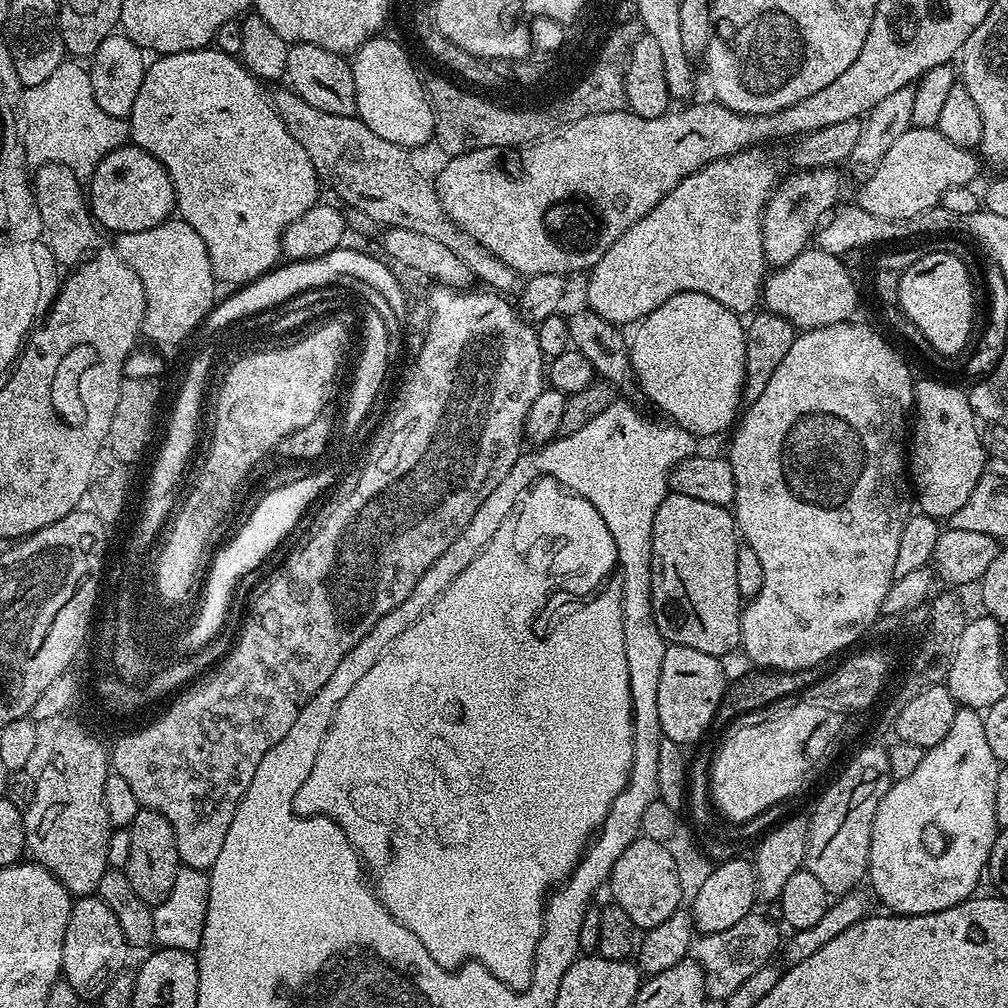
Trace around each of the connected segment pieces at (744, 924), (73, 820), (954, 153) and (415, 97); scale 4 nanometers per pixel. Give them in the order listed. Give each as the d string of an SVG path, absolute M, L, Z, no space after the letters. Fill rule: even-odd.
M748 913L727 930L703 933L695 939L692 956L703 971L705 993L711 999L726 1001L756 970L772 960L775 951L779 951L782 944L779 925L765 913L758 913Z
M68 724L60 733L55 733L52 740L58 749L56 750L56 757L58 759L52 760L48 767L41 768L39 775L35 777L36 789L32 792L32 801L29 802L28 808L23 809L22 815L24 817L24 842L26 845L26 852L35 863L40 864L46 870L50 870L54 874L54 878L58 878L58 882L62 882L62 886L74 898L81 896L93 895L99 889L102 882L102 874L109 871L108 859L106 858L106 850L108 849L108 833L110 825L108 823L108 815L106 814L106 778L110 774L110 752L104 744L91 732L88 728L83 728L80 724Z
M914 128L906 130L890 150L880 159L880 163L875 165L872 177L860 188L860 198L858 204L866 211L876 214L880 218L905 222L919 216L924 211L928 211L940 204L940 199L951 187L962 187L971 185L972 179L976 176L980 164L976 161L977 153L970 148L954 146L941 134L937 128Z
M377 34L351 57L356 87L356 116L387 142L407 150L420 148L433 139L436 131L434 110L430 110L421 73L416 73L408 52L396 40Z

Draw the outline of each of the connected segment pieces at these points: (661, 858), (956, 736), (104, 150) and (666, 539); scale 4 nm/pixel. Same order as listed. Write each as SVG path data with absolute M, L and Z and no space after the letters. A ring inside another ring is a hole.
M643 835L639 840L630 842L630 846L626 846L626 851L618 857L618 862L614 862L614 870L608 875L606 888L607 891L612 891L611 899L615 904L626 910L630 922L634 922L640 930L658 926L658 922L666 922L666 918L673 916L681 907L680 895L684 896L686 892L686 889L679 885L677 867L674 859L670 858L666 846Z
M957 707L950 734L946 734L938 746L925 751L914 774L892 781L878 802L878 814L874 814L866 873L867 883L872 883L871 891L875 899L879 903L881 900L889 913L897 916L934 914L938 910L958 906L979 889L976 887L980 884L980 875L985 875L998 835L994 786L998 786L1001 767L994 750L990 750L990 742L986 742L983 715L974 708Z
M68 58L46 82L24 89L22 139L29 165L61 164L74 170L76 177L84 182L91 178L106 154L129 143L130 124L125 117L106 114L98 106L87 67Z
M669 491L667 498L654 514L652 535L652 609L658 634L669 644L690 646L724 658L727 652L741 647L740 614L742 597L738 590L738 550L742 546L735 515L728 508L714 506L714 502L702 502L698 498L686 498L686 494Z

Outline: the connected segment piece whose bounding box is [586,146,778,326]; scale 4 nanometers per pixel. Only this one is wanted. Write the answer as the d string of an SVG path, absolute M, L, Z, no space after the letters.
M752 146L747 150L735 152L732 156L723 156L721 160L711 160L705 168L699 168L694 174L686 177L681 184L674 186L674 190L670 190L670 194L666 194L666 198L662 198L662 202L658 202L658 206L654 206L654 210L650 210L650 214L646 214L641 220L634 222L634 226L630 226L630 230L626 230L626 234L621 235L618 242L614 242L614 246L610 246L610 250L606 250L606 254L602 254L600 261L587 273L587 307L591 311L597 312L602 319L610 324L617 326L629 324L629 326L632 326L643 320L645 316L648 316L654 310L658 310L658 306L662 306L662 302L666 302L674 294L697 292L714 298L714 302L722 302L722 306L726 306L734 313L745 314L744 312L748 311L748 313L751 313L761 303L762 283L766 277L766 261L764 259L764 247L762 246L760 219L764 217L764 208L773 192L776 191L778 183L776 164L772 161L772 156L767 152L768 150L764 146Z

